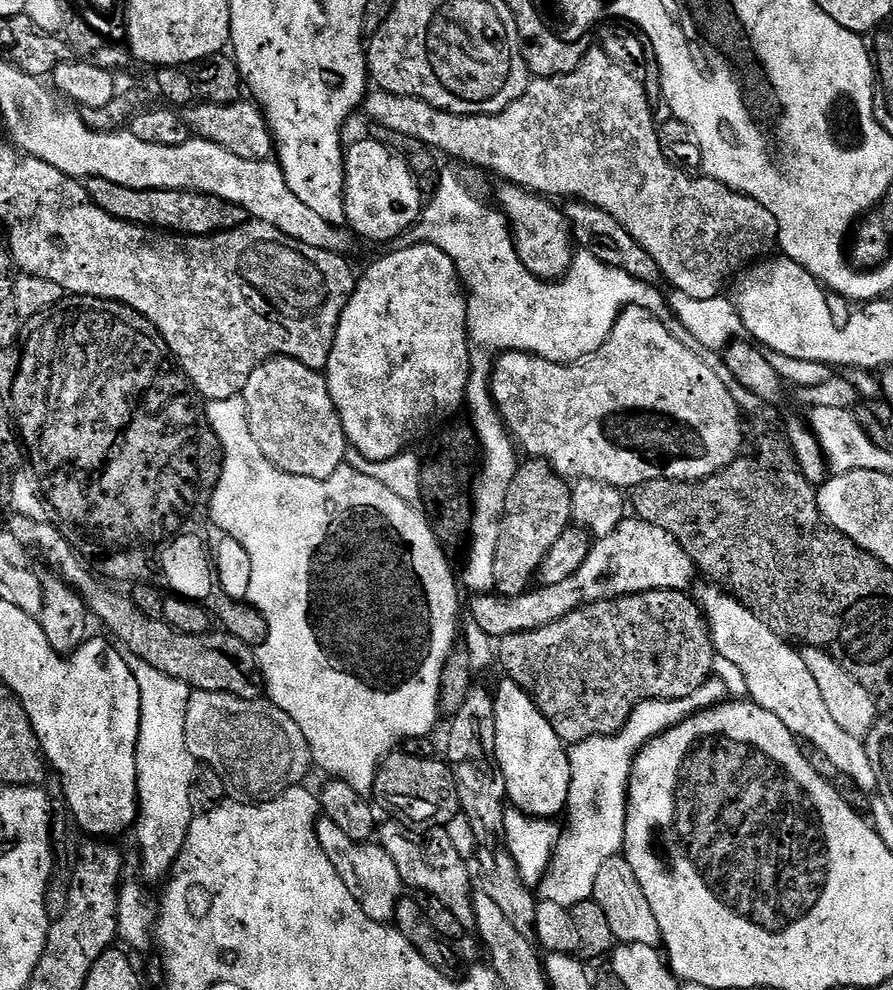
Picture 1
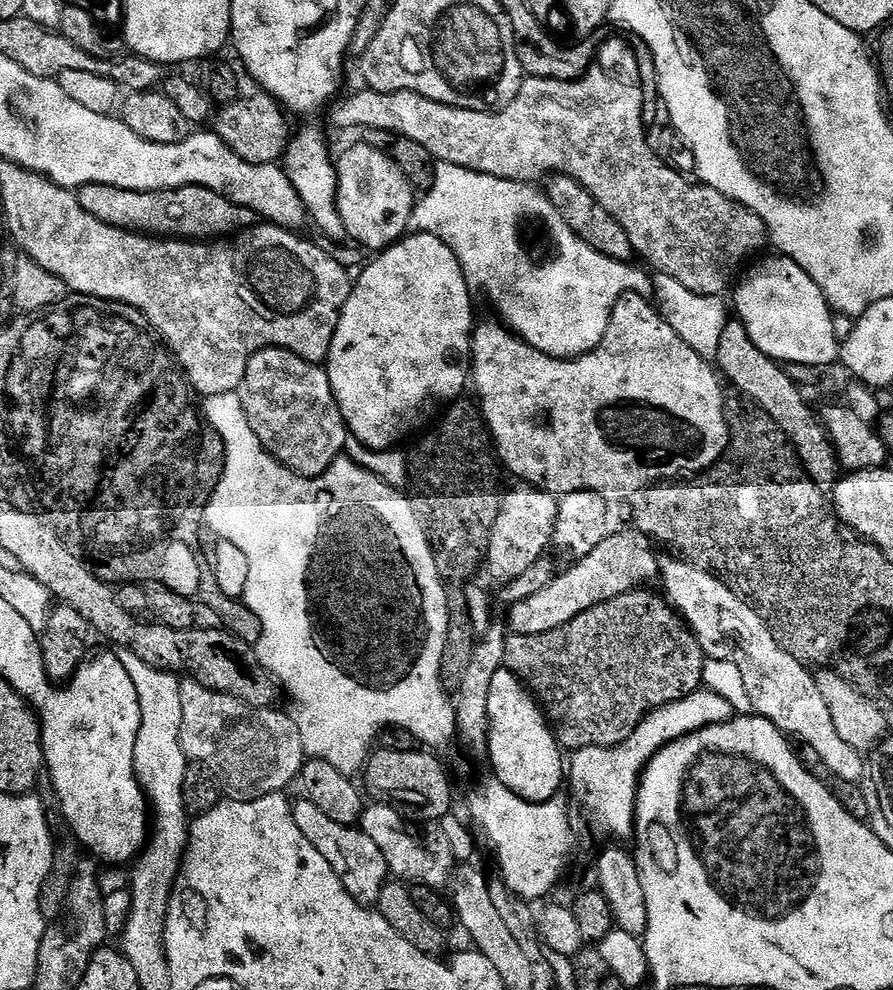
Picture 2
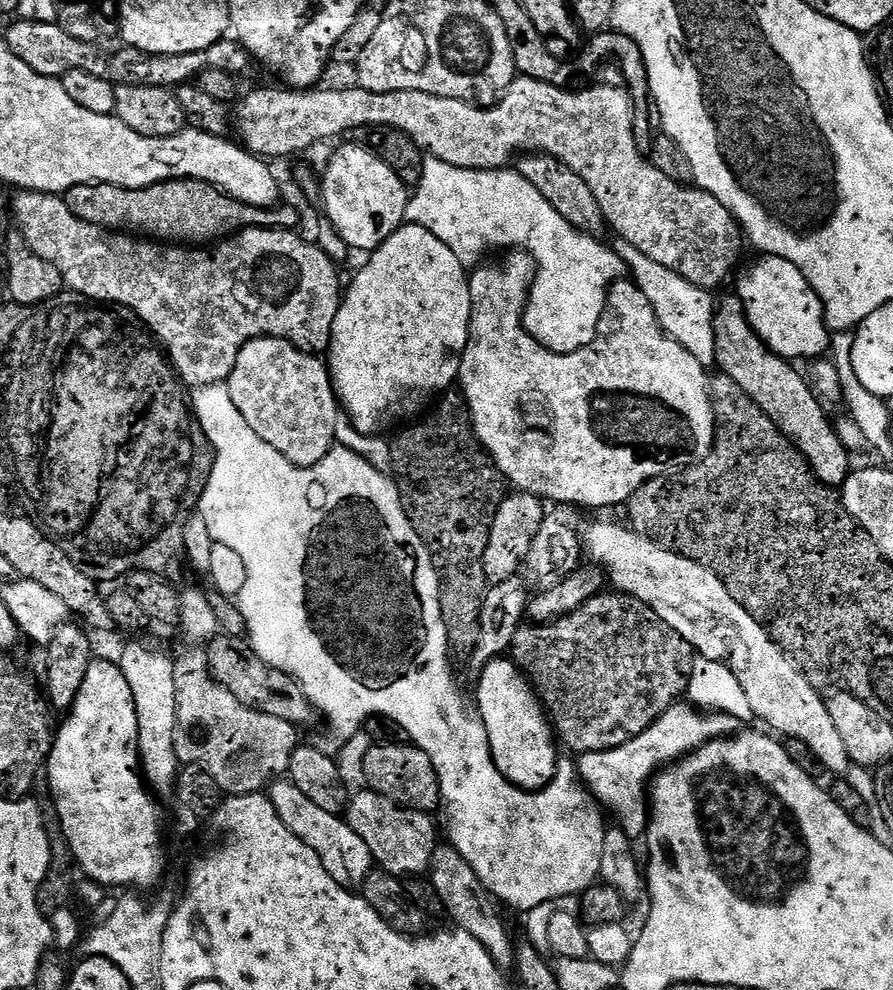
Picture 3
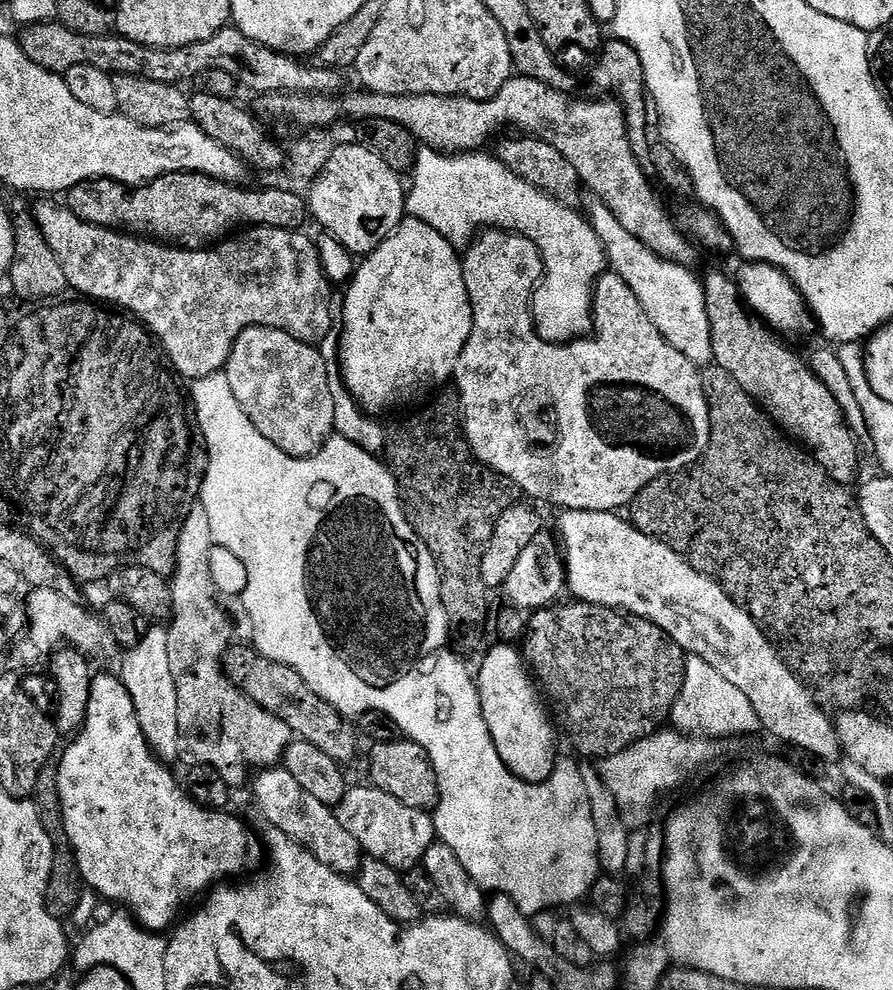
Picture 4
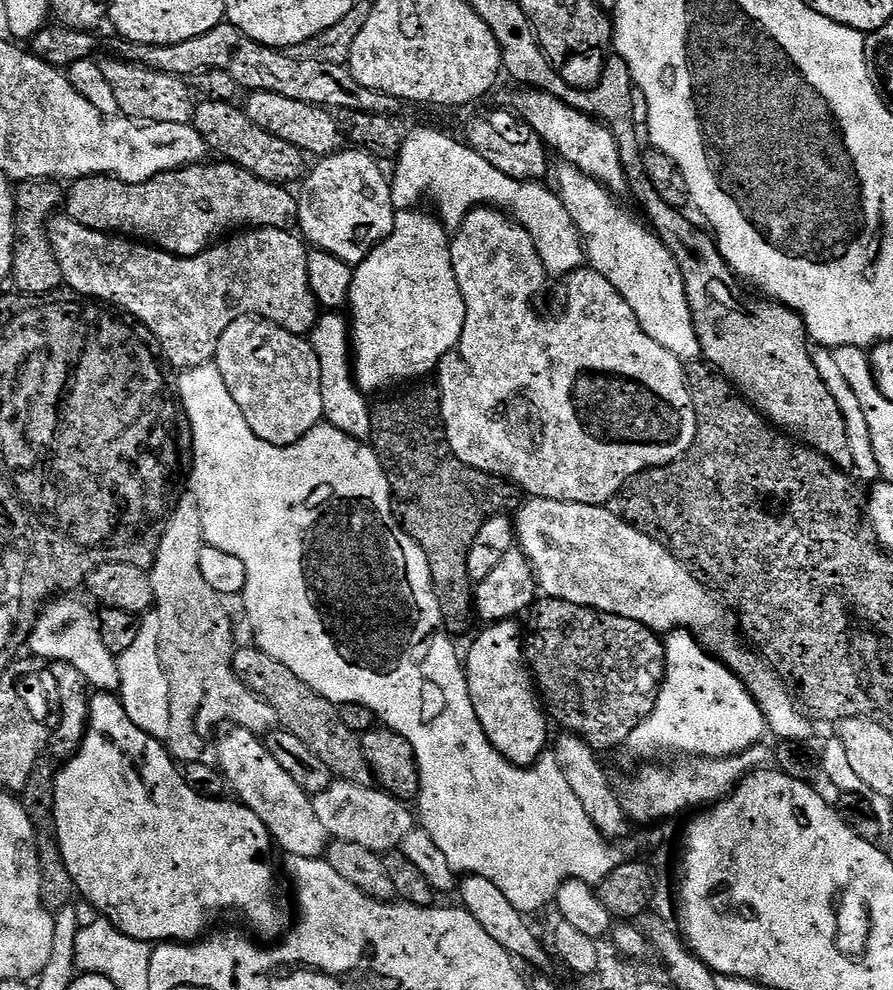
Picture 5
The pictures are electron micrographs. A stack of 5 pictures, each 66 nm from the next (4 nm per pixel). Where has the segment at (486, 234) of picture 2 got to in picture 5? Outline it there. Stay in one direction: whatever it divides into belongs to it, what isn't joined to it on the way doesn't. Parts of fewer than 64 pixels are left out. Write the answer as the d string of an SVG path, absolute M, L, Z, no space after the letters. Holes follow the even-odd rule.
M413 127L402 142L402 150L395 157L396 177L391 177L392 204L397 210L412 210L423 196L429 196L436 203L435 211L445 229L459 228L475 208L491 206L509 213L520 227L532 235L544 271L549 277L567 277L585 263L584 242L576 223L570 218L559 195L547 183L510 178L502 174L482 154L469 148L467 143L455 140L436 128Z

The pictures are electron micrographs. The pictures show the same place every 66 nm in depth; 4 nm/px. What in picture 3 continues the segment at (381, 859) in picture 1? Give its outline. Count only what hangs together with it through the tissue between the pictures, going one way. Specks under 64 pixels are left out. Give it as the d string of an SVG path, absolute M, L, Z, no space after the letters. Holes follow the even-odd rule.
M276 780L269 785L268 799L275 808L276 816L304 845L310 846L319 856L323 868L339 885L352 890L363 887L371 875L374 861L370 848L354 833L353 828L337 813L326 811L306 798L302 790L298 790L288 780Z

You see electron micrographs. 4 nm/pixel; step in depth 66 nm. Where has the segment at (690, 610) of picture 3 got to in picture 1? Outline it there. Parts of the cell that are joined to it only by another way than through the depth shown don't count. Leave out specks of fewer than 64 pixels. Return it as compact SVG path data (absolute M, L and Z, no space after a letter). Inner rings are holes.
M712 587L716 588L704 588L698 595L698 603L712 631L712 644L721 661L736 664L737 670L744 675L747 695L752 703L770 710L770 714L778 714L792 733L805 745L813 744L842 775L849 776L860 788L871 789L874 777L864 740L846 734L846 730L834 722L830 710L826 710L826 702L822 702L818 682L814 674L810 674L803 655L795 652L792 649L795 647L785 642L777 632L770 630L770 626L747 604L737 600L723 587Z

